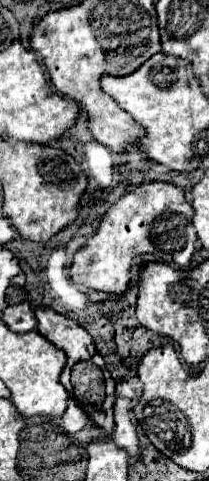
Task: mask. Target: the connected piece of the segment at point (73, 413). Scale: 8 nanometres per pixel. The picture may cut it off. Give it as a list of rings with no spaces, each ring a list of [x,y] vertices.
[[[70,399],[68,409],[66,409],[64,415],[62,415],[62,427],[64,427],[70,435],[74,435],[74,433],[78,433],[86,423],[88,423],[86,413],[80,409],[80,405],[78,405],[74,399]]]

